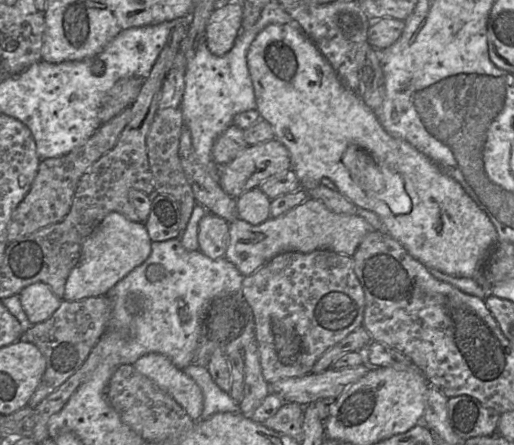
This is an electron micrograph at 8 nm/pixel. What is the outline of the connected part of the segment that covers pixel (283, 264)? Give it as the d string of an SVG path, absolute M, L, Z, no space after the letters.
M315 250L309 253L298 251L281 252L261 266L256 272L244 277L240 294L253 316L262 375L269 384L281 379L301 377L311 373L314 364L328 349L363 325L365 296L361 283L354 272L352 256L330 250Z

